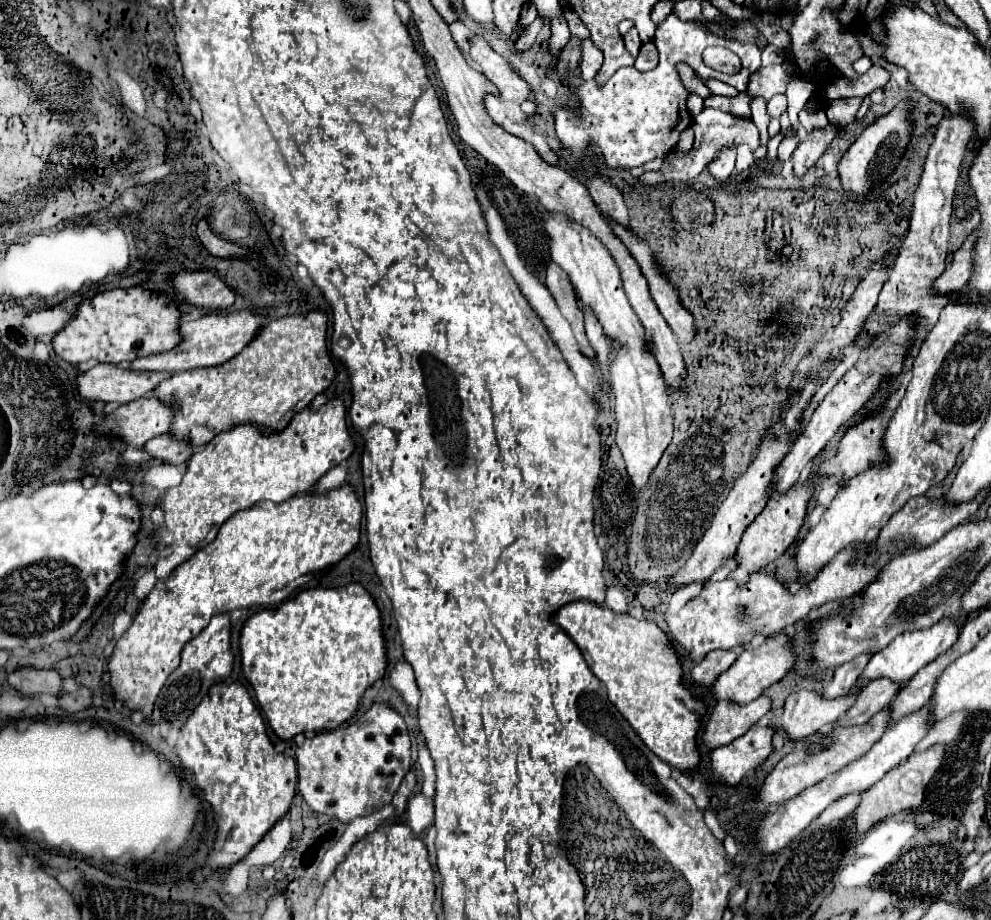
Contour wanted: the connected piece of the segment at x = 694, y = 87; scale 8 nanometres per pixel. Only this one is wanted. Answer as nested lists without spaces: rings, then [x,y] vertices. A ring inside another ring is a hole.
[[[678,64],[677,70],[683,85],[690,92],[699,95],[703,99],[713,95],[712,92],[696,77],[694,71],[687,64]]]

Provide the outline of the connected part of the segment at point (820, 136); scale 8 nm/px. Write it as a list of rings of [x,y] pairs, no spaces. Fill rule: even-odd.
[[[828,126],[828,128],[816,128],[812,130],[794,150],[792,158],[794,158],[794,174],[802,176],[810,166],[814,166],[818,162],[818,158],[822,156],[822,152],[828,148],[828,144],[832,142],[832,138],[836,136],[838,126]]]

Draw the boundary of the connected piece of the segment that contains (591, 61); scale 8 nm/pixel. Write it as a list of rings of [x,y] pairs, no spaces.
[[[588,40],[582,42],[582,60],[580,60],[580,74],[584,80],[592,80],[602,66],[602,52]]]

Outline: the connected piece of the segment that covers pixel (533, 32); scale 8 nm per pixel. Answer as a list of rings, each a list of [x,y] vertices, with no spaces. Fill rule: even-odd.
[[[538,16],[535,21],[529,25],[521,34],[518,41],[515,43],[515,47],[519,52],[527,51],[535,43],[536,37],[544,26],[544,18]]]

